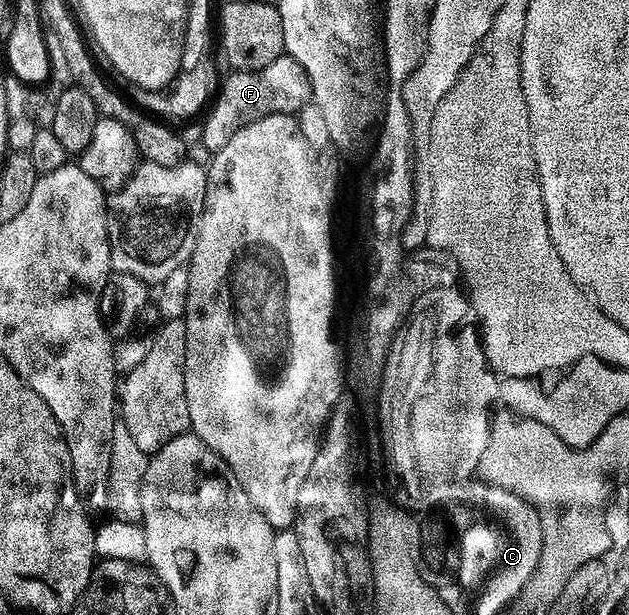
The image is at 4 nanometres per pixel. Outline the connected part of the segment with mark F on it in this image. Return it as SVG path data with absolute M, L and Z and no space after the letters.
M286 53L280 54L267 68L233 70L222 82L220 79L219 89L204 115L206 118L205 127L201 130L201 142L206 146L206 151L218 150L227 144L227 140L231 140L231 136L235 136L235 132L239 132L239 128L247 128L247 124L255 124L255 120L263 120L263 116L272 114L296 116L312 100L311 80L307 80L303 64Z

